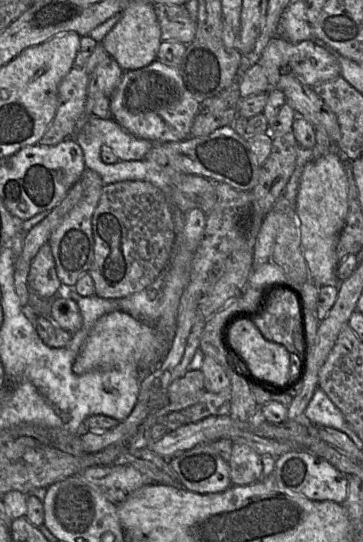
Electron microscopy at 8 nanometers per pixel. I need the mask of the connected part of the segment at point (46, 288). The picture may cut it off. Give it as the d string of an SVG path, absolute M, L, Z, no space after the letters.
M48 244L42 246L30 262L27 281L31 293L43 298L53 298L60 286L64 285L59 280L55 262Z

